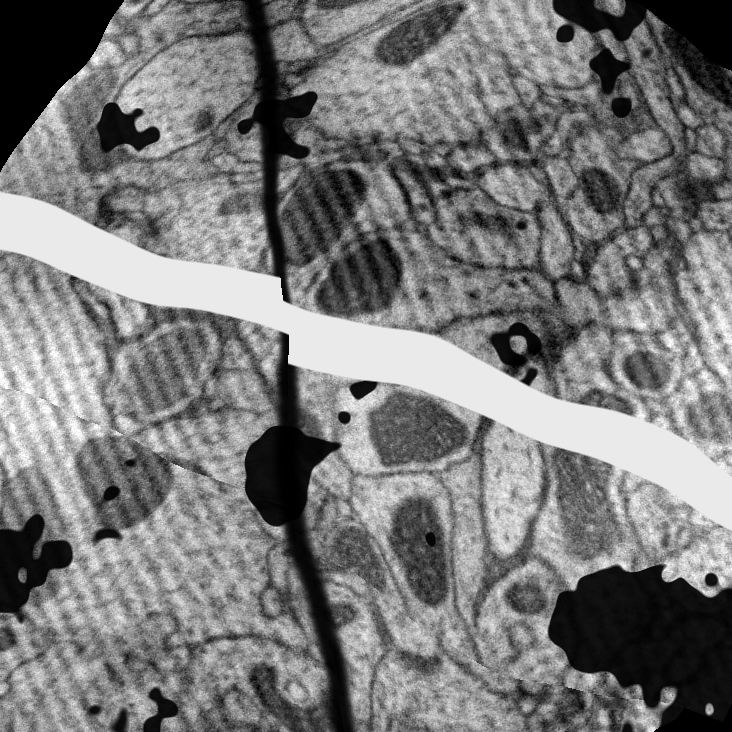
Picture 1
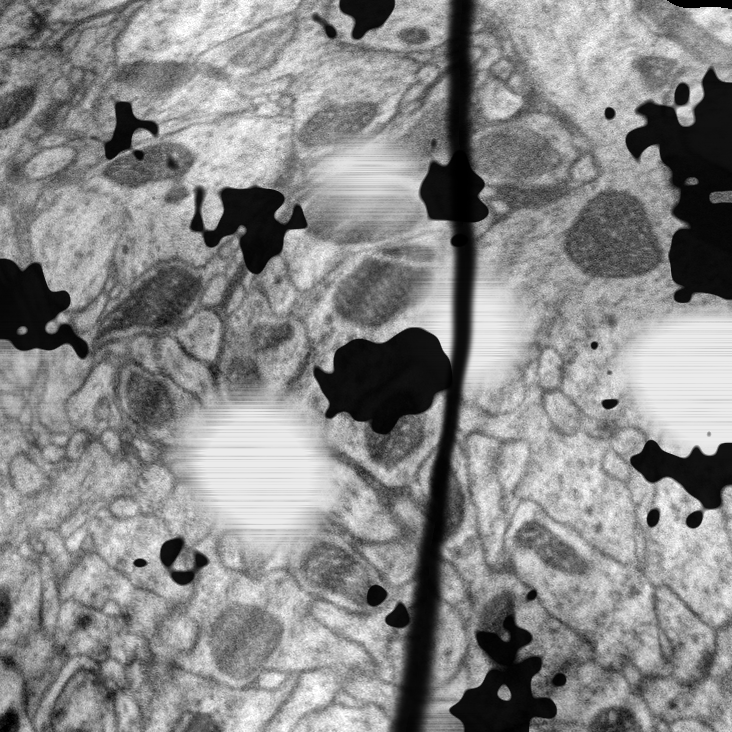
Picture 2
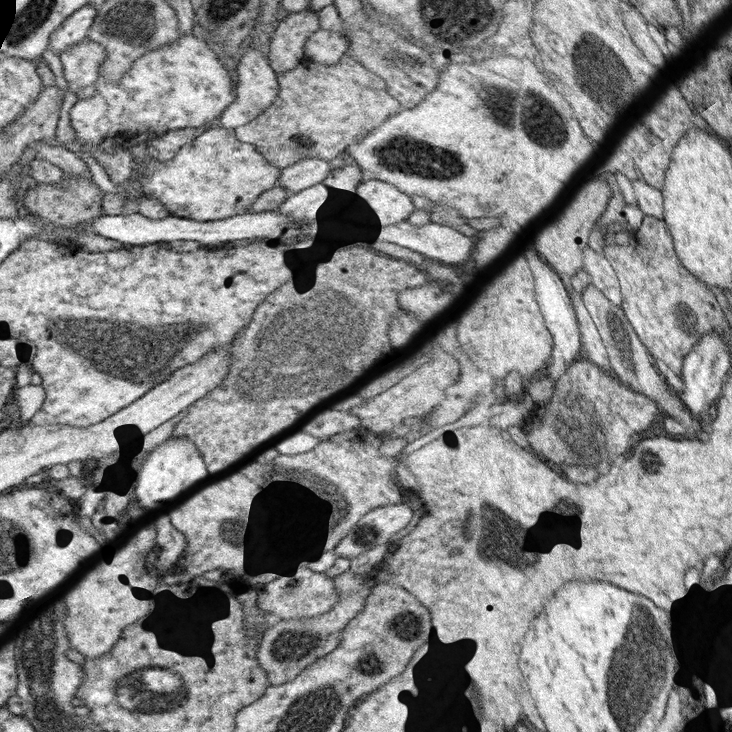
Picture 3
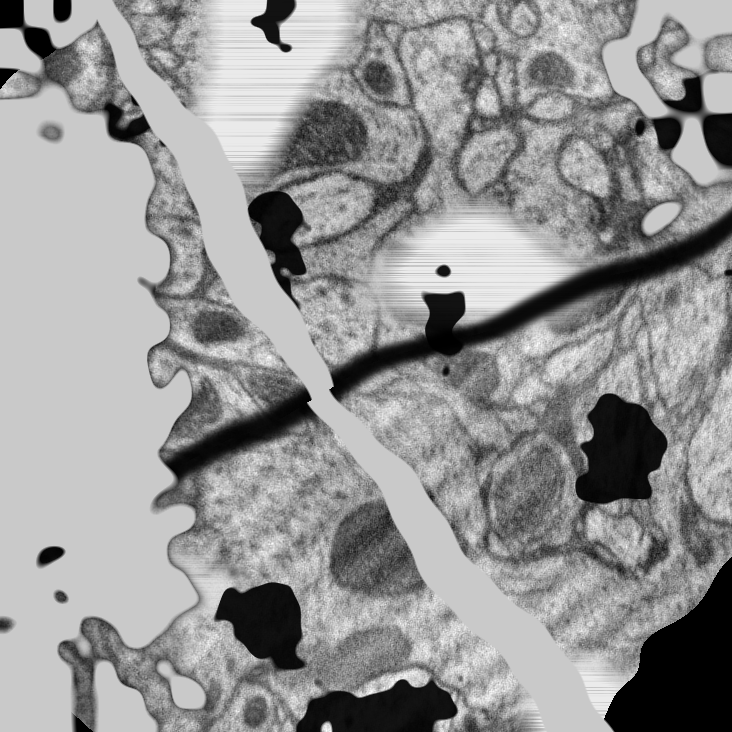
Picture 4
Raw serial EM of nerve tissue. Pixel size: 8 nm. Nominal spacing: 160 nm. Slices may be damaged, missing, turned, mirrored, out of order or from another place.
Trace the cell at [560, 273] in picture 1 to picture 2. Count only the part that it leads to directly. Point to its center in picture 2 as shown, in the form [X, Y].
[191, 375]

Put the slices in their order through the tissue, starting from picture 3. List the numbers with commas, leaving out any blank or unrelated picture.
3, 4, 1, 2

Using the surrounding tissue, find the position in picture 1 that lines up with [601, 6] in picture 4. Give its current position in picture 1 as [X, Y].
[651, 130]

